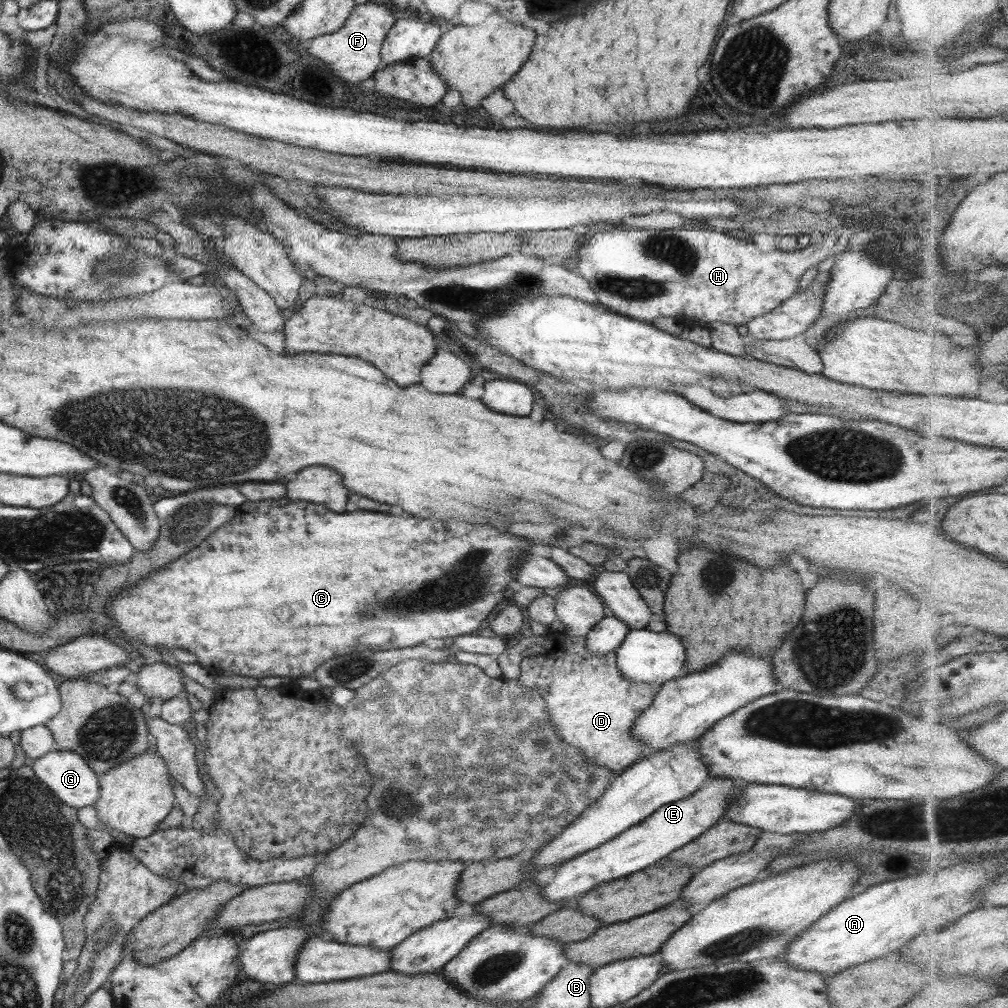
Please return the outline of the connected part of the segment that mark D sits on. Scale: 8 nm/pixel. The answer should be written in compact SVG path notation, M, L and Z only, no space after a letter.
M548 632L544 637L545 639L543 639L541 643L533 644L521 652L520 674L517 681L519 681L519 684L541 695L545 703L545 711L547 711L547 715L549 715L549 723L553 726L553 731L561 737L561 741L573 747L577 747L577 749L581 749L581 755L585 757L585 761L588 760L589 763L593 763L599 767L605 767L609 769L609 771L613 771L613 775L615 776L623 769L626 769L630 764L634 764L644 755L645 745L643 745L639 739L633 739L633 735L631 735L631 731L629 730L631 730L631 726L633 726L633 720L635 720L645 708L650 706L651 700L653 700L653 696L655 696L655 691L651 686L647 685L647 683L635 683L629 681L629 679L625 679L625 677L621 677L621 673L619 673L619 669L617 669L617 665L615 665L615 651L611 651L605 655L593 655L593 653L589 653L589 651L585 649L585 637L567 637L564 632Z

